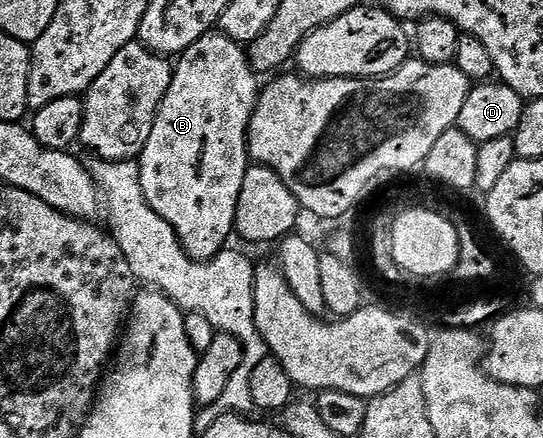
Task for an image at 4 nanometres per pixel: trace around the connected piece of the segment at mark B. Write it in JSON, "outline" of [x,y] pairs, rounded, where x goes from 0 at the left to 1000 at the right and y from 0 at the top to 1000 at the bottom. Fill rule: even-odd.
{"outline":[[[403,71],[372,80],[372,89],[330,123],[322,142],[317,187],[291,244],[276,317],[269,317],[254,374],[258,425],[269,445],[269,463],[298,491],[313,518],[320,518],[343,582],[350,582],[354,596],[385,596],[422,557],[420,539],[429,539],[438,443],[460,381],[457,292],[481,201],[481,178],[457,142],[451,105]]]}

